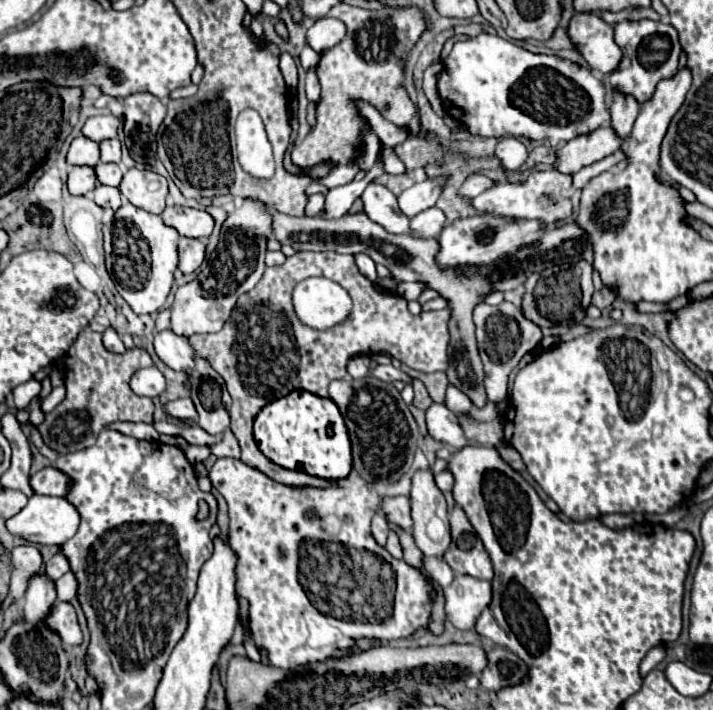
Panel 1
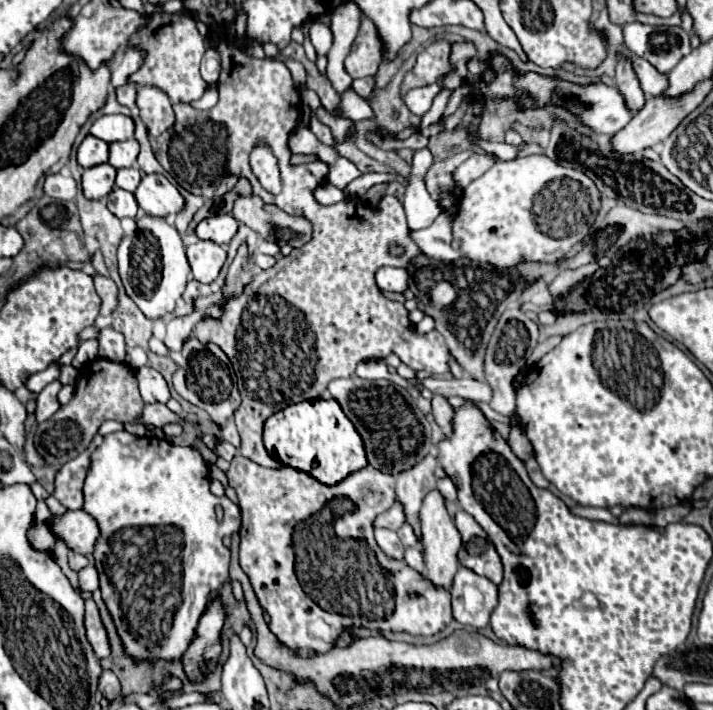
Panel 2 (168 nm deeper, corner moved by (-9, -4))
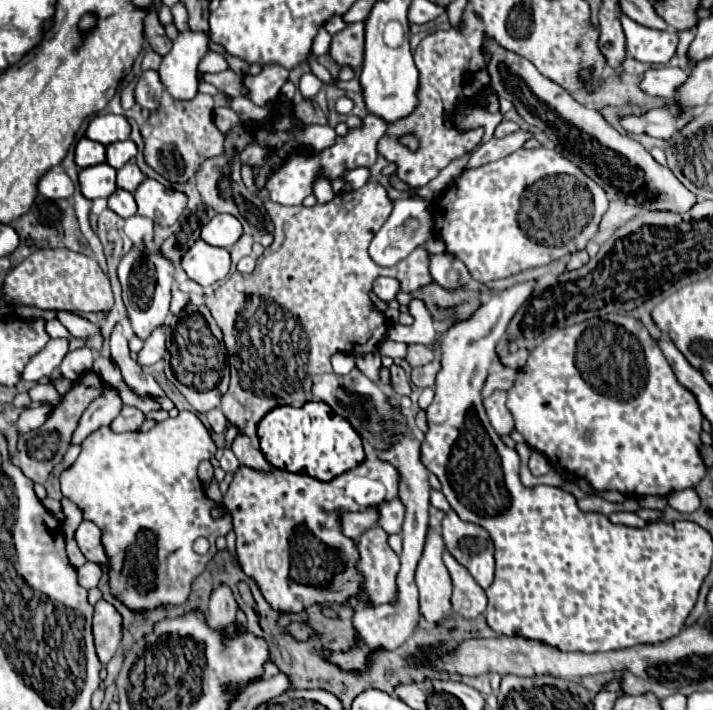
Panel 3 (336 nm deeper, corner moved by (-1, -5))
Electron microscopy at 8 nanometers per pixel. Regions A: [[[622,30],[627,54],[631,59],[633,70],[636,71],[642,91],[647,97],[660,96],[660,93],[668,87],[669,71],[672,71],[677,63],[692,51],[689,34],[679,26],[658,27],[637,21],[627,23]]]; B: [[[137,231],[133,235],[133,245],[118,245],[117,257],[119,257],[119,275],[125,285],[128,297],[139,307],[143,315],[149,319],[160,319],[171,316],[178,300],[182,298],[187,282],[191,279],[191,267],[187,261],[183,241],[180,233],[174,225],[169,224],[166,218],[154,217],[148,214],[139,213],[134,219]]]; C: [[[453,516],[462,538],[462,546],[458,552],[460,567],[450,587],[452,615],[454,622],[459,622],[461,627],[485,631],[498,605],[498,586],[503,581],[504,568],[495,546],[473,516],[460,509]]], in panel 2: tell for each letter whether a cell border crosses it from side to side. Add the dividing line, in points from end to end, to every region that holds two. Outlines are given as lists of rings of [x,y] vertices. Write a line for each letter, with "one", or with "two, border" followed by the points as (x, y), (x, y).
A: two, border (627, 52), (630, 51), (641, 56), (658, 71), (667, 74)
B: one
C: two, border (460, 566), (466, 566), (498, 585)

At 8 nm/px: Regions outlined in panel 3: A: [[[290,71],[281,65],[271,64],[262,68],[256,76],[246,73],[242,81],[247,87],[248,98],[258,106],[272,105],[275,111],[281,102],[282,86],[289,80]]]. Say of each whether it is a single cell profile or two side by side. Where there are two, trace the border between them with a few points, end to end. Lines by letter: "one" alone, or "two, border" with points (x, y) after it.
A: one

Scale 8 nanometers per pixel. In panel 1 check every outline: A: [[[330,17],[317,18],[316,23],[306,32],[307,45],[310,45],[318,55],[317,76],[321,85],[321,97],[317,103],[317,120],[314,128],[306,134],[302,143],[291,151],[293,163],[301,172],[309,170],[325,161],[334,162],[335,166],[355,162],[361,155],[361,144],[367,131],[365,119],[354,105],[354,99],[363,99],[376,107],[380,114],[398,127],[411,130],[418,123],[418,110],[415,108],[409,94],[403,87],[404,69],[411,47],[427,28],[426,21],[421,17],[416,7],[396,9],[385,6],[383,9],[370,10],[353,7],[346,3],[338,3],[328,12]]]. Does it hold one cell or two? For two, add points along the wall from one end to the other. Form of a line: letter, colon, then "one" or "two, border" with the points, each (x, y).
A: two, border (330, 17), (339, 18), (345, 24), (345, 37), (326, 50), (321, 56)

